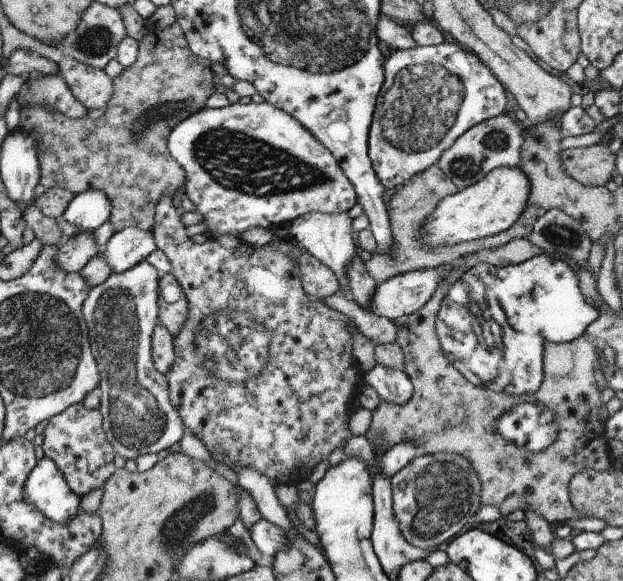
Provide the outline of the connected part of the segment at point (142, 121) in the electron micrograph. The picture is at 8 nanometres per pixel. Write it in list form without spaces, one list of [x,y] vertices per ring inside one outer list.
[[[179,23],[159,30],[148,27],[148,34],[140,42],[136,62],[123,68],[115,78],[115,95],[105,113],[96,120],[90,117],[72,119],[46,104],[28,104],[20,109],[18,128],[24,132],[34,132],[39,137],[39,184],[44,188],[64,188],[77,195],[88,189],[102,190],[112,202],[112,212],[108,222],[116,232],[134,227],[150,231],[154,226],[155,208],[162,196],[173,196],[184,186],[184,169],[172,158],[167,149],[167,138],[176,125],[194,112],[206,107],[206,100],[214,94],[214,74],[211,60],[196,56],[189,48],[188,41]]]

